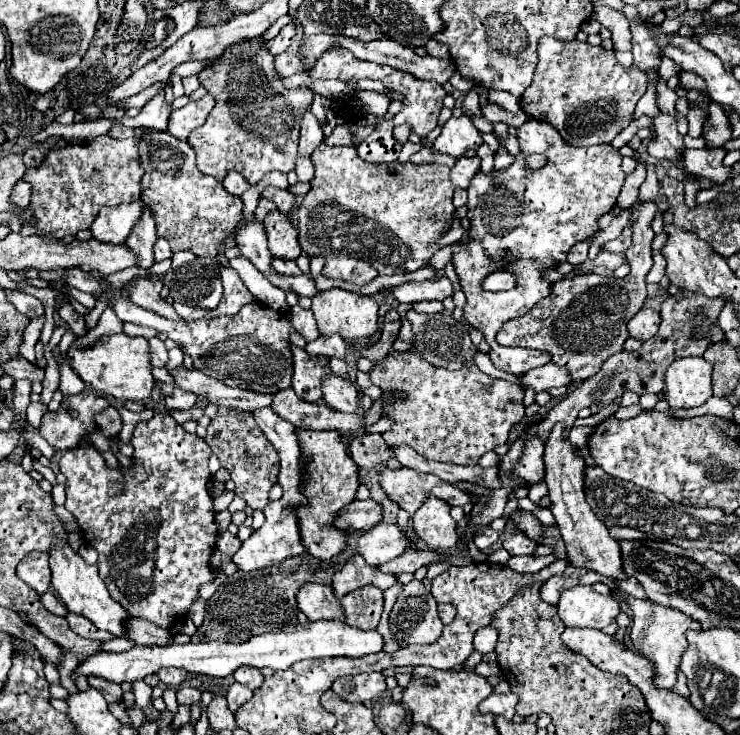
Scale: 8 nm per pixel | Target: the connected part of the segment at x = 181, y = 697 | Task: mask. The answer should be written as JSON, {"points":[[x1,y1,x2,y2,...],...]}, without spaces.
{"points":[[181,687,177,689,177,701,179,705,195,705,201,701,201,691,193,687]]}

